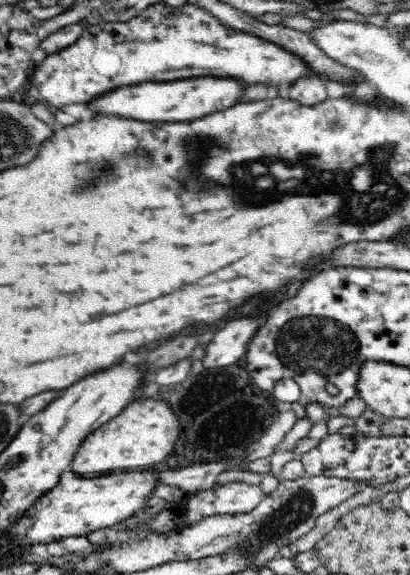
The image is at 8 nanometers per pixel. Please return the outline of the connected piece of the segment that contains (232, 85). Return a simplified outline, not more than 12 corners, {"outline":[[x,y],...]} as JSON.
{"outline":[[201,76],[146,82],[91,102],[97,114],[185,122],[231,108],[249,86]]}

